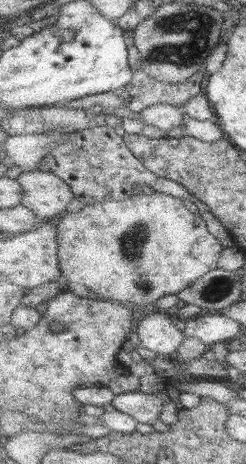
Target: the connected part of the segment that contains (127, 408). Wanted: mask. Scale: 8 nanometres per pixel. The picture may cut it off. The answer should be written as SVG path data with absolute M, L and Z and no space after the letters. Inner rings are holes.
M125 392L118 394L112 400L116 410L134 416L138 422L151 424L153 421L160 421L160 411L164 403L172 401L174 395L167 393L146 394L142 392Z

